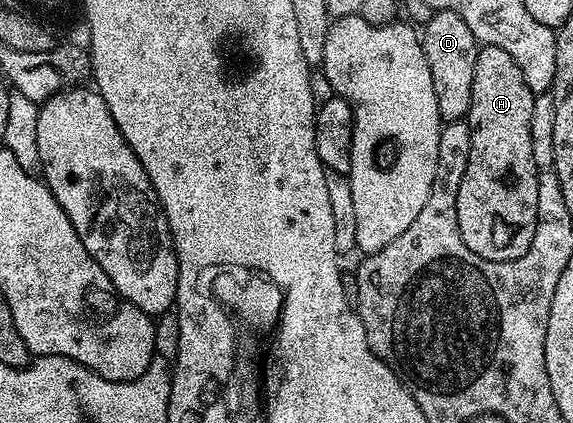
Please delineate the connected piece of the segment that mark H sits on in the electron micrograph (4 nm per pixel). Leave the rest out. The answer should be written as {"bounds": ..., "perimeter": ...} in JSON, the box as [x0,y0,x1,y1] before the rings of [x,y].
{"bounds":[457,46,540,263],"perimeter":[[[480,46],[477,53],[477,65],[473,65],[473,101],[469,105],[469,113],[465,120],[469,129],[469,165],[465,165],[465,177],[461,177],[461,189],[457,189],[457,225],[461,229],[461,241],[465,241],[465,245],[469,245],[469,249],[473,249],[473,253],[477,253],[477,257],[485,257],[489,261],[504,263],[510,259],[521,257],[527,252],[533,241],[533,233],[537,225],[537,193],[539,192],[540,173],[540,168],[536,167],[533,161],[533,137],[529,133],[529,121],[533,121],[535,96],[536,92],[531,91],[529,85],[525,85],[525,77],[521,73],[517,61],[513,61],[513,57],[509,57],[509,53],[505,53],[505,49]]]}

